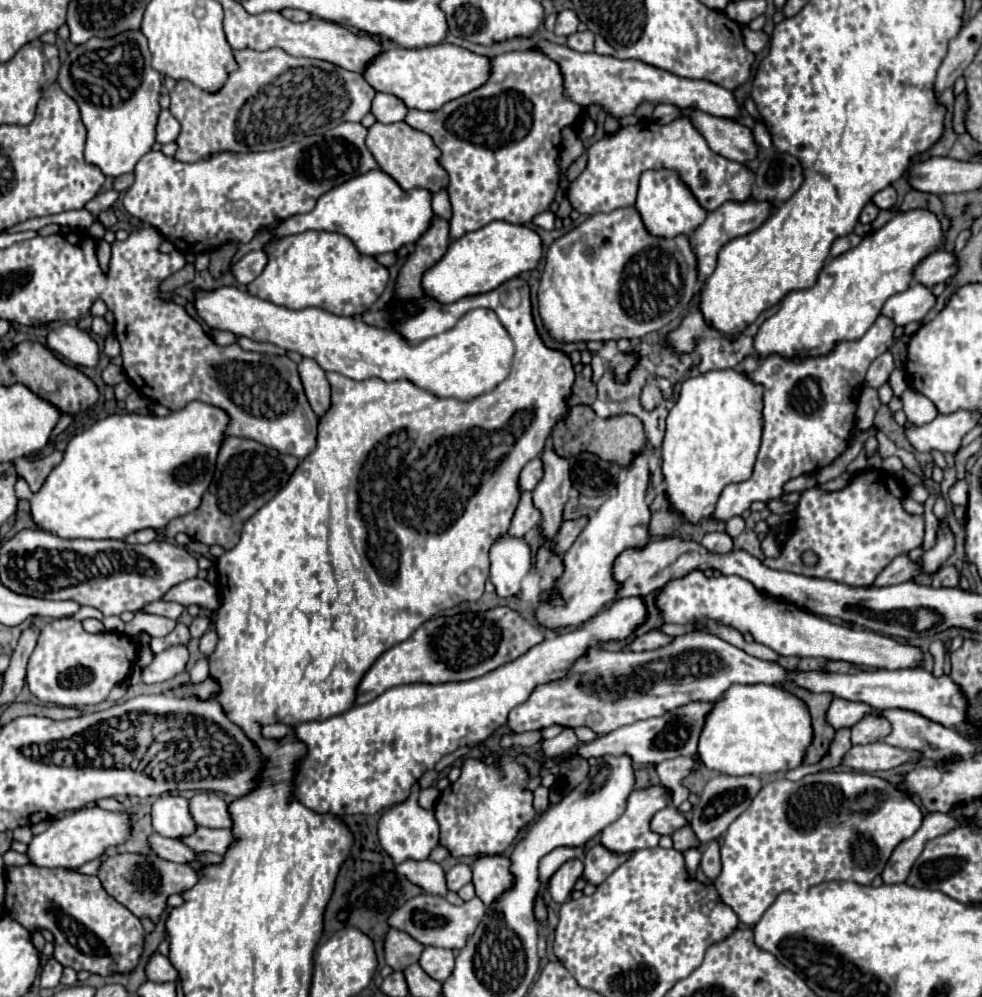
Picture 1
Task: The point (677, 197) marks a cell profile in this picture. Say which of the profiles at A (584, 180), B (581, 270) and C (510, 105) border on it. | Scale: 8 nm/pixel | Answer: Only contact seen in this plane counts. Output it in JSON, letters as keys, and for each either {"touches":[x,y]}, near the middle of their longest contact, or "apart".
{"A":{"touches":[678,180]},"B":{"touches":[651,233]},"C":"apart"}

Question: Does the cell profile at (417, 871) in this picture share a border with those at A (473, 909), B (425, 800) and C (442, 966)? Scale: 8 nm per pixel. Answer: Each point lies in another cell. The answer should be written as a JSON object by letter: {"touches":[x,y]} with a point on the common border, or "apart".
{"A":{"touches":[435,894]},"B":"apart","C":"apart"}

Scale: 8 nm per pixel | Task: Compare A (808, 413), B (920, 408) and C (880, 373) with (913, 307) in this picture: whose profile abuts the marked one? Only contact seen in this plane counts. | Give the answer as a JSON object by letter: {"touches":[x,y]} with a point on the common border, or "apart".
{"A":{"touches":[889,317]},"B":"apart","C":"apart"}

